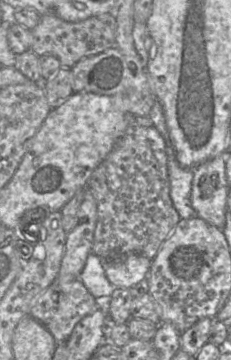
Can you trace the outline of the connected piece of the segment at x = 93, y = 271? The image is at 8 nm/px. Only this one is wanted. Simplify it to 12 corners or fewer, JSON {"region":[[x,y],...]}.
{"region":[[90,253],[78,276],[99,305],[115,287],[104,261]]}

